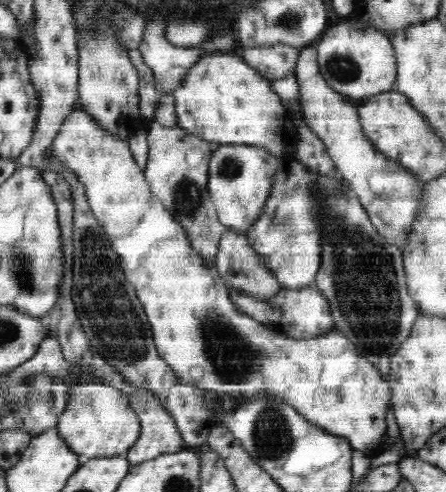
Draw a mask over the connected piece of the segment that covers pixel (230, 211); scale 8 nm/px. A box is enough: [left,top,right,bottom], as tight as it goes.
[208,144,281,234]

